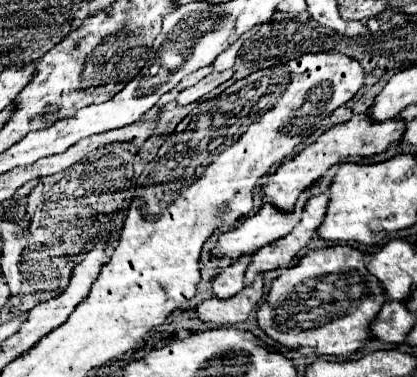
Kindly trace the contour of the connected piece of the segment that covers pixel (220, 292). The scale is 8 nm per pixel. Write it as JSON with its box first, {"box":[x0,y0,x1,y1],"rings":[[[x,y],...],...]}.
{"box":[211,256,251,300],"rings":[[[241,256],[241,258],[237,258],[237,262],[223,268],[221,274],[213,280],[213,286],[211,286],[213,296],[227,300],[227,298],[235,296],[237,292],[241,292],[243,290],[243,274],[247,270],[249,260],[251,260],[251,256]]]}

